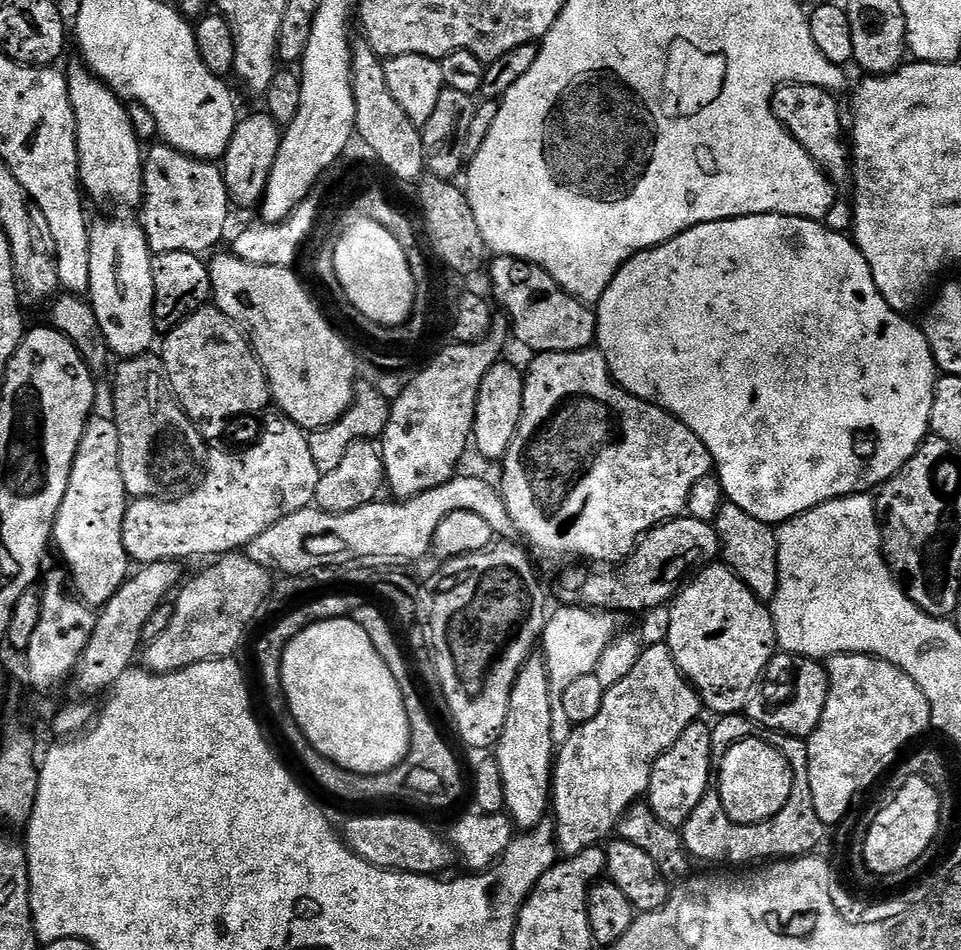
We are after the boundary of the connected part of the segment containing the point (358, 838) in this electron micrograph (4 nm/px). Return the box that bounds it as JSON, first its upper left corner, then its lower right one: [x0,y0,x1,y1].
[342,816,454,876]

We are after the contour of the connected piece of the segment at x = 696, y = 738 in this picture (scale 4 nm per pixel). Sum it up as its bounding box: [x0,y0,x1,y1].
[646,722,714,829]

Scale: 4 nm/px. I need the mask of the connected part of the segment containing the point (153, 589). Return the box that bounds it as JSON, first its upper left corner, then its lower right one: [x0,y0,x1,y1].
[74,560,181,696]

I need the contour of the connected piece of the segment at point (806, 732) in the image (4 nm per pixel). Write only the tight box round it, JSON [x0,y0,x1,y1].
[746,652,828,738]

